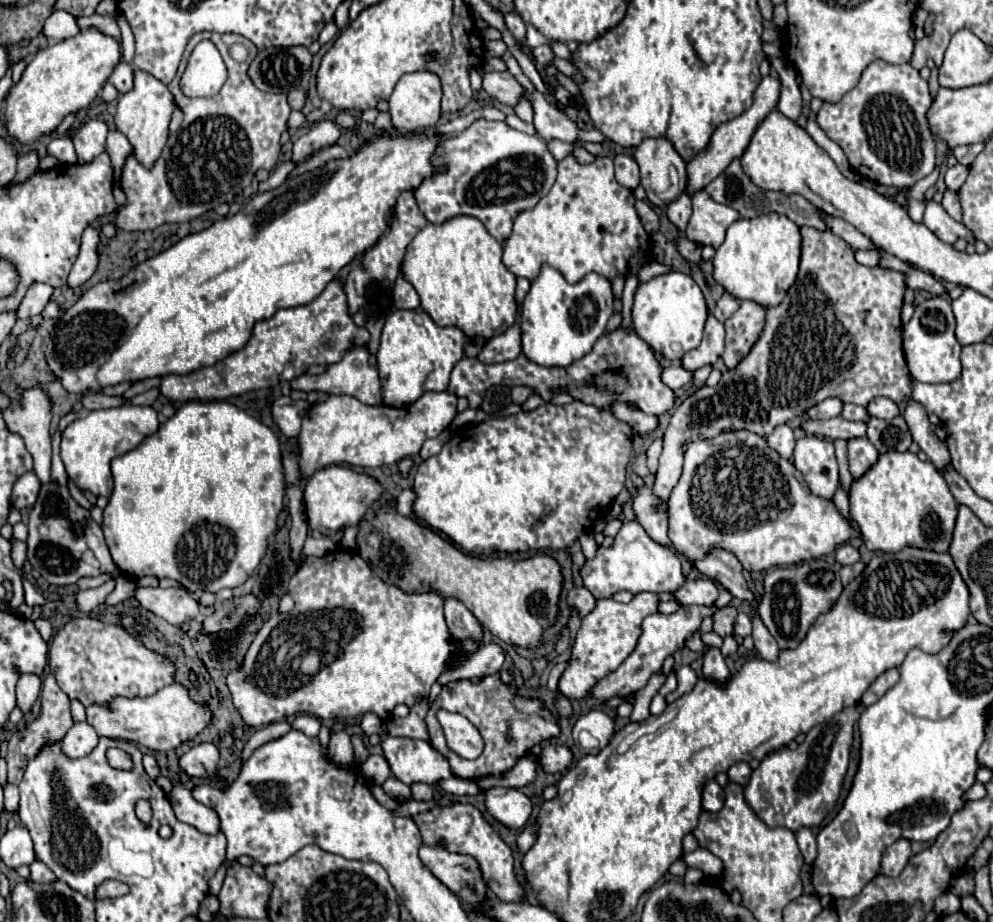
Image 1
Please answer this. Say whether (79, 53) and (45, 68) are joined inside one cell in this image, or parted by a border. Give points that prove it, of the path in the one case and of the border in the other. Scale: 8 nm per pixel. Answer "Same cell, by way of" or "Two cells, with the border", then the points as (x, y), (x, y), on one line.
Same cell, by way of (61, 61)

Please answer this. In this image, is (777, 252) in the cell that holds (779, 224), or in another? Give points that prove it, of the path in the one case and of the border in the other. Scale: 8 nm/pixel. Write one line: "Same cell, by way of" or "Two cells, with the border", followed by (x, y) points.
Same cell, by way of (773, 248)

